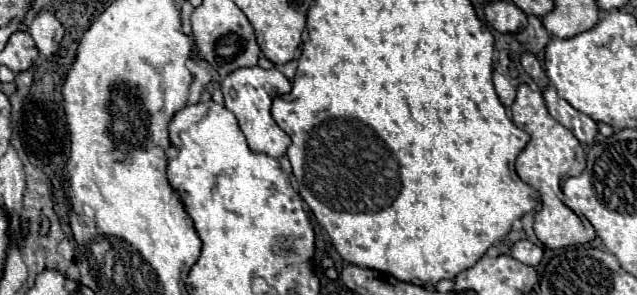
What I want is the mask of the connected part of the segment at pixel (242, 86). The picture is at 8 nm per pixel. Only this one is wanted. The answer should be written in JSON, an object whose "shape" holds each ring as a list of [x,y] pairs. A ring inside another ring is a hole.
{"shape":[[[253,66],[253,68],[237,68],[231,74],[227,74],[221,82],[221,88],[223,88],[223,96],[225,96],[225,106],[227,106],[227,110],[231,110],[235,114],[239,128],[243,130],[243,134],[249,142],[249,148],[253,152],[263,152],[273,158],[285,156],[285,152],[291,144],[291,138],[275,124],[275,120],[271,116],[271,102],[273,102],[273,98],[289,92],[291,82],[277,68],[263,70],[259,66]]]}

